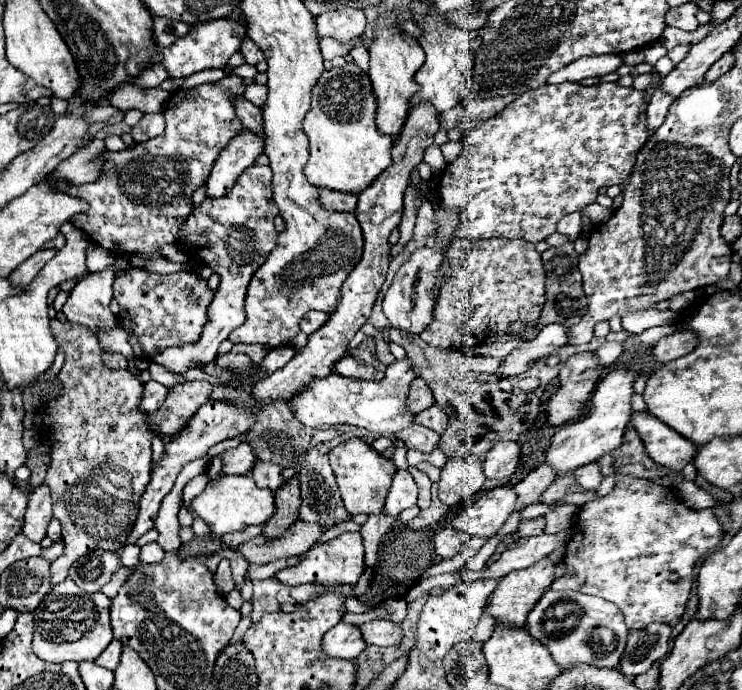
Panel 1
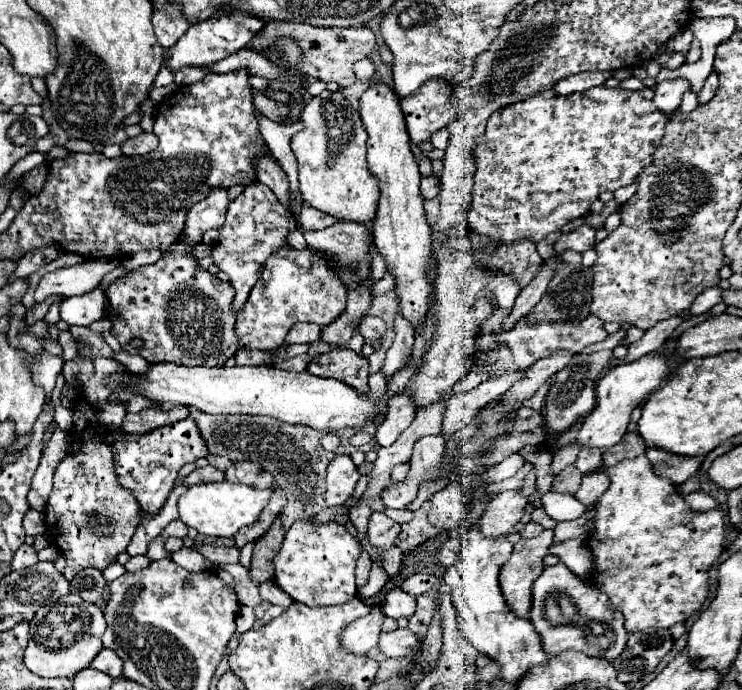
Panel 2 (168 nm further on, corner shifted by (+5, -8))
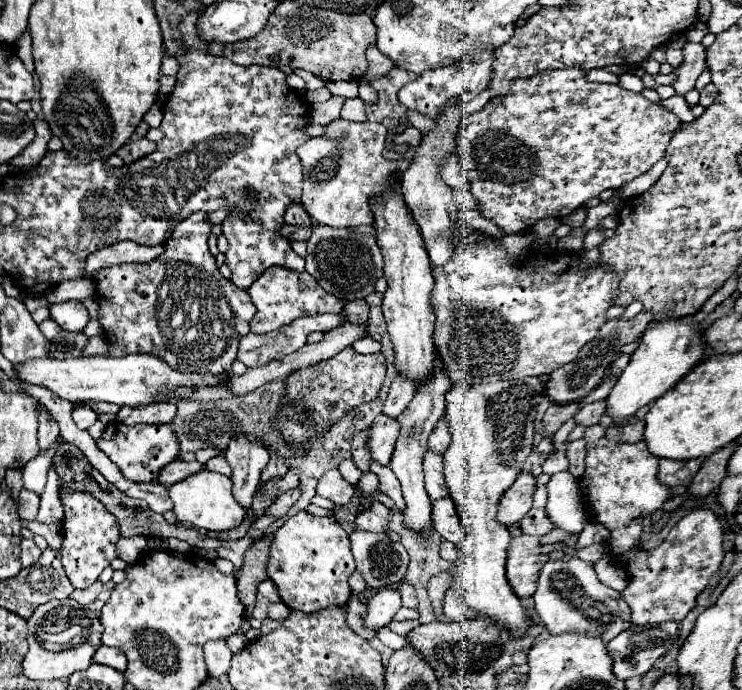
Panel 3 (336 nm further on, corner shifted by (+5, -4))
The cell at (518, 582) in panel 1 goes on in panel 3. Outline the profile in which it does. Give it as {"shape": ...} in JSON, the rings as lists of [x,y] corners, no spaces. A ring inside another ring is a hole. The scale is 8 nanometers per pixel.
{"shape":[[[520,534],[512,538],[506,558],[506,578],[520,596],[520,600],[528,600],[536,588],[538,572],[548,562],[548,554],[540,552],[538,536]]]}

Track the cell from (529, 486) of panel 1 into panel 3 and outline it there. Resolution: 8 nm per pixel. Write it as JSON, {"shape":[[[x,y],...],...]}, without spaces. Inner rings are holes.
{"shape":[[[600,400],[600,402],[594,402],[594,404],[584,406],[584,408],[574,416],[574,420],[576,420],[578,426],[582,426],[582,428],[590,428],[590,426],[594,426],[594,424],[600,422],[604,410],[606,410],[606,402]]]}

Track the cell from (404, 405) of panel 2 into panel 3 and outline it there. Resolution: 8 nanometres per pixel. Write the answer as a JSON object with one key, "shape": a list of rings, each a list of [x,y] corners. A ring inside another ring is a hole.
{"shape":[[[378,414],[372,424],[372,434],[368,440],[372,458],[380,464],[388,464],[394,452],[394,444],[398,438],[398,422],[390,420],[390,416]]]}

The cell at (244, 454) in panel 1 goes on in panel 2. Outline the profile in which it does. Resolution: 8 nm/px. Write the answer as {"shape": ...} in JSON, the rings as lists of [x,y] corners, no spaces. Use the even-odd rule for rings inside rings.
{"shape":[[[204,466],[204,468],[196,468],[192,474],[188,474],[184,478],[184,484],[192,486],[192,484],[200,484],[200,482],[222,482],[222,480],[224,480],[224,474],[220,470],[216,470],[214,466]]]}

